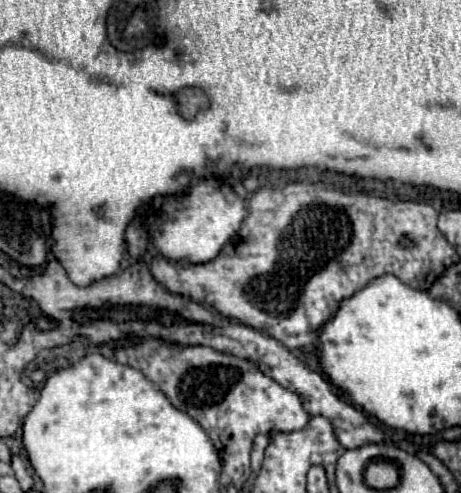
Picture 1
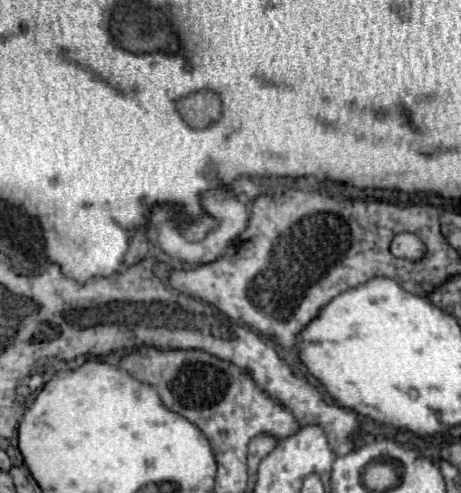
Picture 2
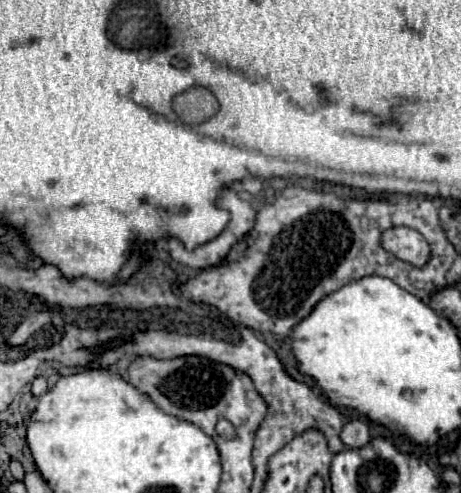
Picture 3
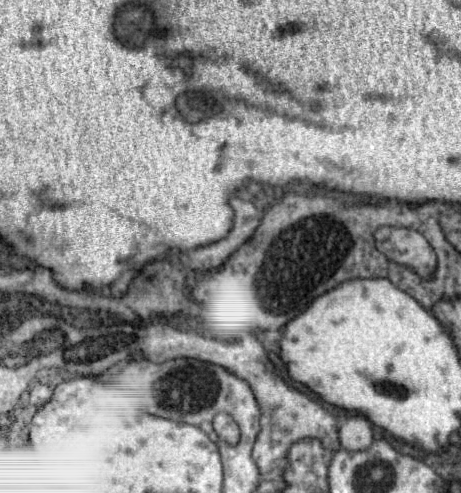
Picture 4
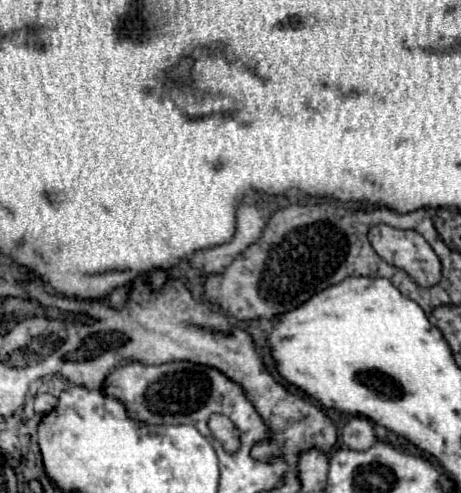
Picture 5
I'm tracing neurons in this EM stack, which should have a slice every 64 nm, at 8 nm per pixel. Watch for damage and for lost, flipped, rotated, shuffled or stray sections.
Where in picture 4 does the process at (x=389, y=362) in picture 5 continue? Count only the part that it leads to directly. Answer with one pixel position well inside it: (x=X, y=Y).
(x=367, y=347)

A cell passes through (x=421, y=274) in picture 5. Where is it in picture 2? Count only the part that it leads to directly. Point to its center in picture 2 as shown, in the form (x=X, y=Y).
(x=407, y=246)

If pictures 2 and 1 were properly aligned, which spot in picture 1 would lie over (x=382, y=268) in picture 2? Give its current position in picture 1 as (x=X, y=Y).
(x=382, y=265)

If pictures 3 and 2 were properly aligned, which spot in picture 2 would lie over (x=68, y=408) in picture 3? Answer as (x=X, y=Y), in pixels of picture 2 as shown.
(x=63, y=410)

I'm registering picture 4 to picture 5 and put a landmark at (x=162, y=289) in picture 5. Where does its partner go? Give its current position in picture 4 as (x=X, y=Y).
(x=164, y=287)

